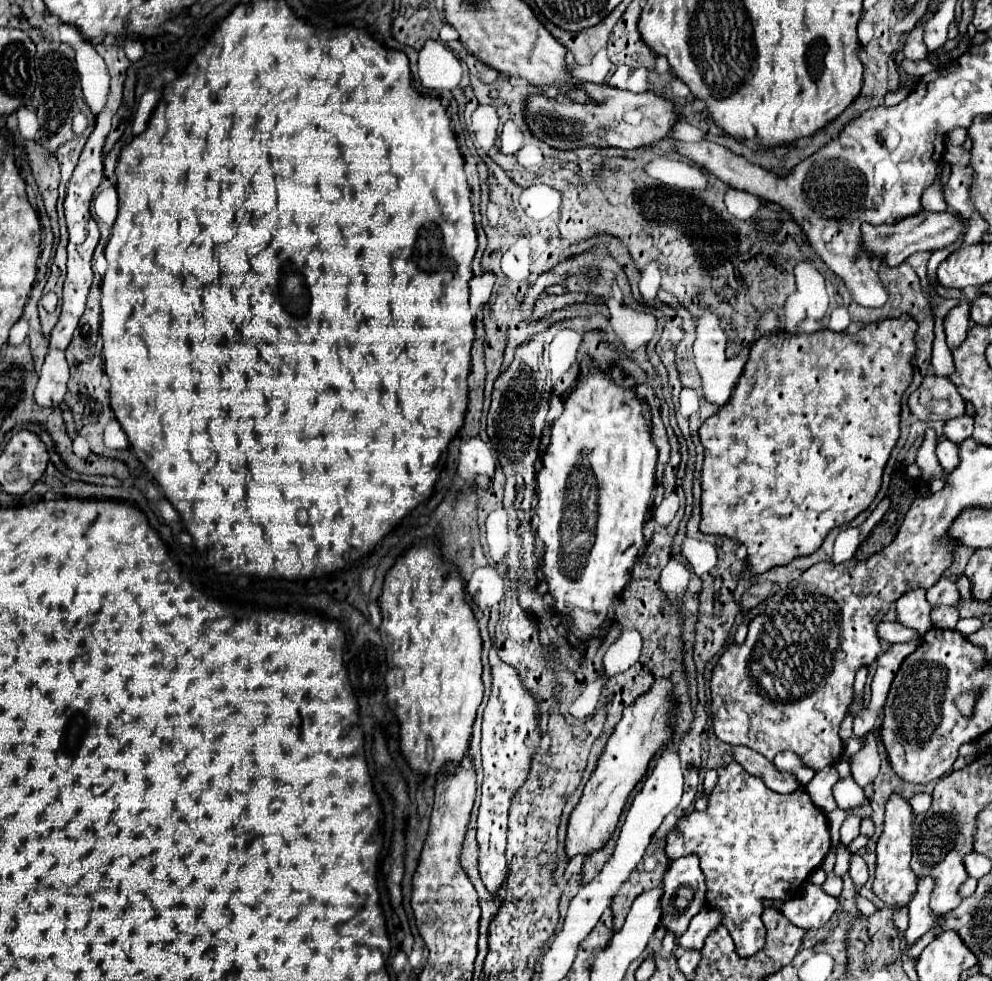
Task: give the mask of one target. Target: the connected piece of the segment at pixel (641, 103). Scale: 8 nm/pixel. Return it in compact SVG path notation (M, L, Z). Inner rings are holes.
M588 81L582 83L582 91L586 91L586 95L590 97L588 103L578 103L568 97L558 101L558 97L528 95L524 99L524 119L530 133L546 145L562 151L572 151L580 147L636 149L666 139L672 125L678 121L674 105L668 99L654 95L652 91L632 93Z

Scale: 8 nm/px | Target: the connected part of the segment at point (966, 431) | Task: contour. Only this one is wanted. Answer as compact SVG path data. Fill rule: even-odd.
M962 415L946 421L944 435L954 443L962 443L966 437L972 435L972 429L974 429L974 419L968 415Z

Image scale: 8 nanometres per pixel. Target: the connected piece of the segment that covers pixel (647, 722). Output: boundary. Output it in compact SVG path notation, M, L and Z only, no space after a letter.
M658 679L646 695L640 695L634 703L624 709L620 723L616 725L614 733L610 735L604 753L598 759L598 767L594 769L592 777L584 787L584 795L568 821L568 835L566 835L566 855L574 859L576 855L592 855L594 851L602 849L608 839L612 837L622 809L628 801L628 795L636 787L636 783L646 775L648 763L654 753L672 741L672 729L668 727L670 721L670 689L672 683L668 679Z

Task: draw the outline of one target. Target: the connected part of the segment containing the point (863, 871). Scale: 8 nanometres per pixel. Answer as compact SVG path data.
M854 855L852 857L850 877L852 877L852 883L854 883L856 889L862 889L864 883L868 881L868 867L866 867L866 863L864 863L864 859L860 855Z

